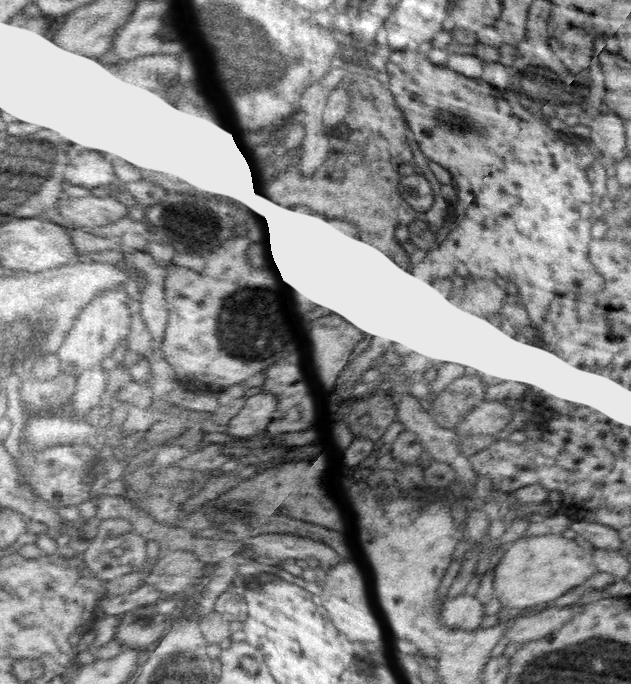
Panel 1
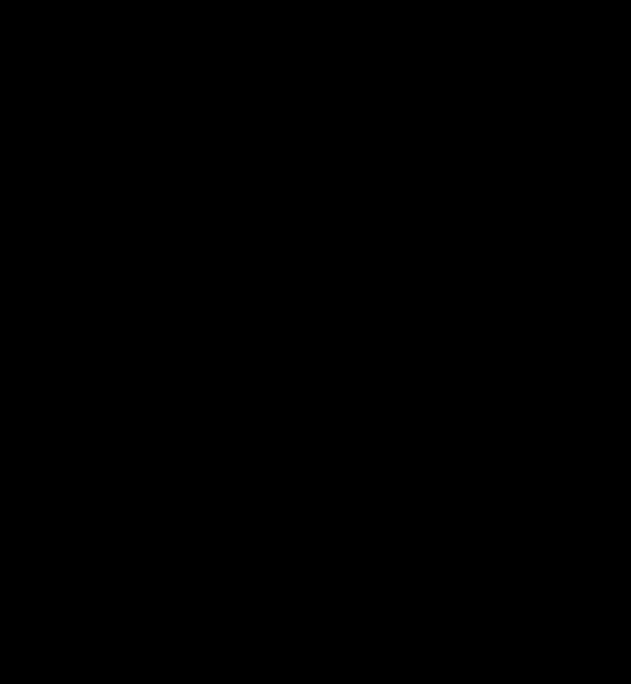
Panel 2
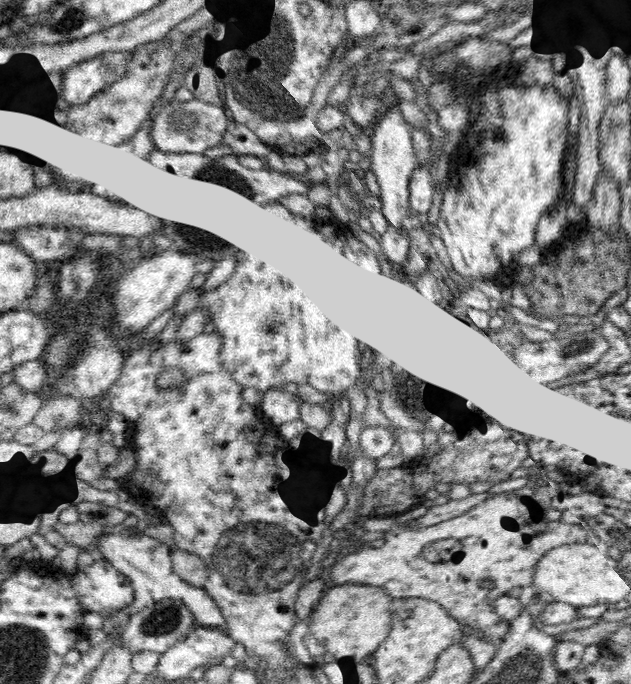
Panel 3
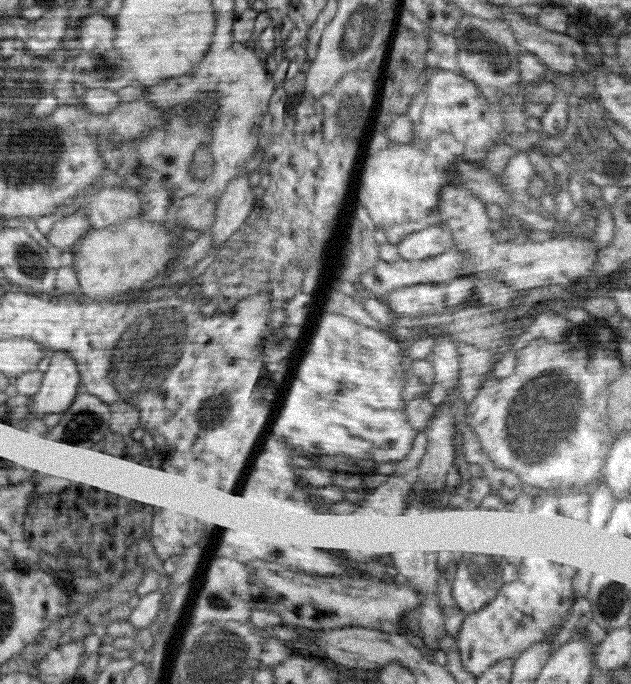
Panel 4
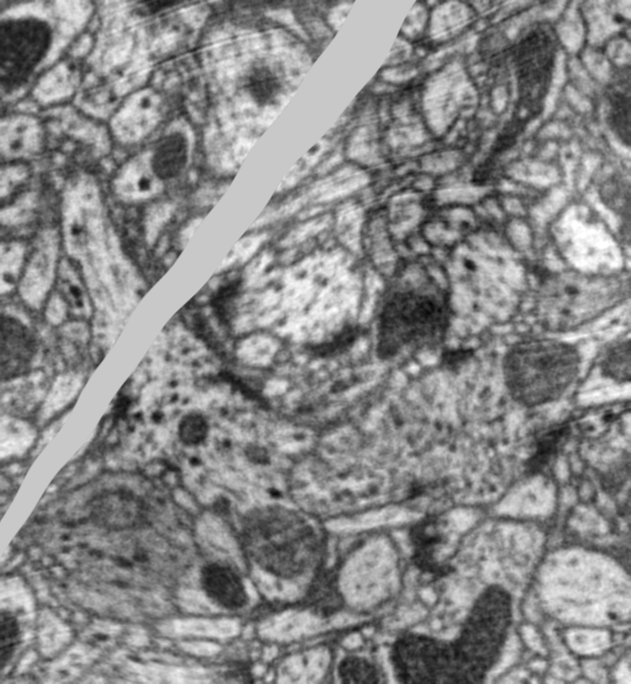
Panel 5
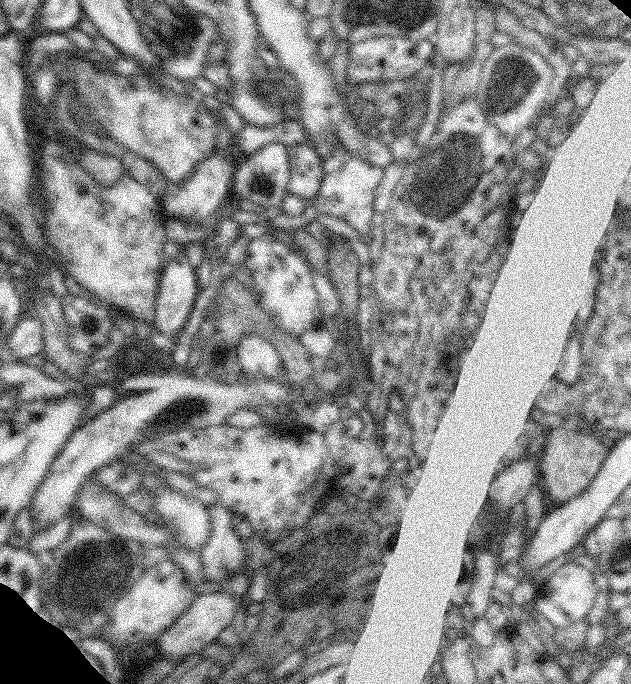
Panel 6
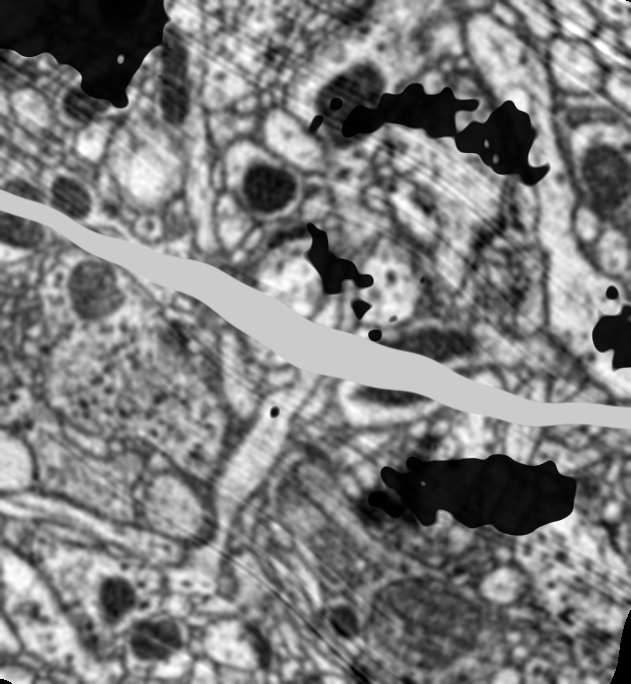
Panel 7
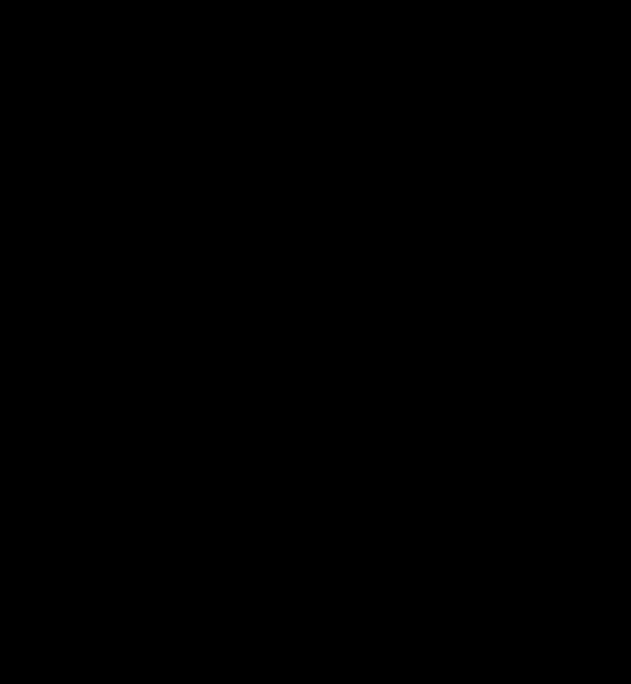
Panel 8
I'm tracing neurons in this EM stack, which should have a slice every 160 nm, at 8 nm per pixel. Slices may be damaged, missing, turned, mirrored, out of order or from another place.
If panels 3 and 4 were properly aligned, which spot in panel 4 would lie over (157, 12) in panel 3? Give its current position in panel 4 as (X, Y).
(576, 612)

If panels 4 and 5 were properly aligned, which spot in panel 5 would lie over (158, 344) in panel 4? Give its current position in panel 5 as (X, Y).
(281, 525)

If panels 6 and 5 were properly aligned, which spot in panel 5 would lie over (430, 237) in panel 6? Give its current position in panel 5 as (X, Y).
(494, 401)

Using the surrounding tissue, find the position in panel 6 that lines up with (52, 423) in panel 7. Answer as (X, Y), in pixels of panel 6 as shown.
(600, 311)

